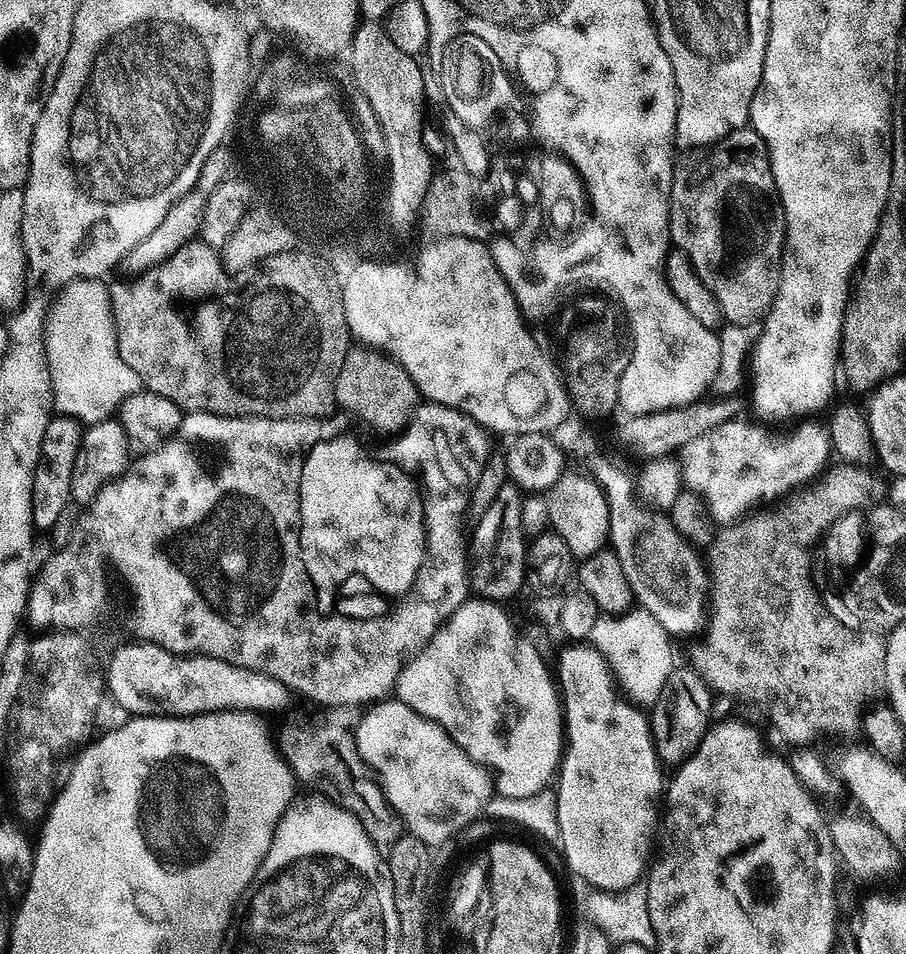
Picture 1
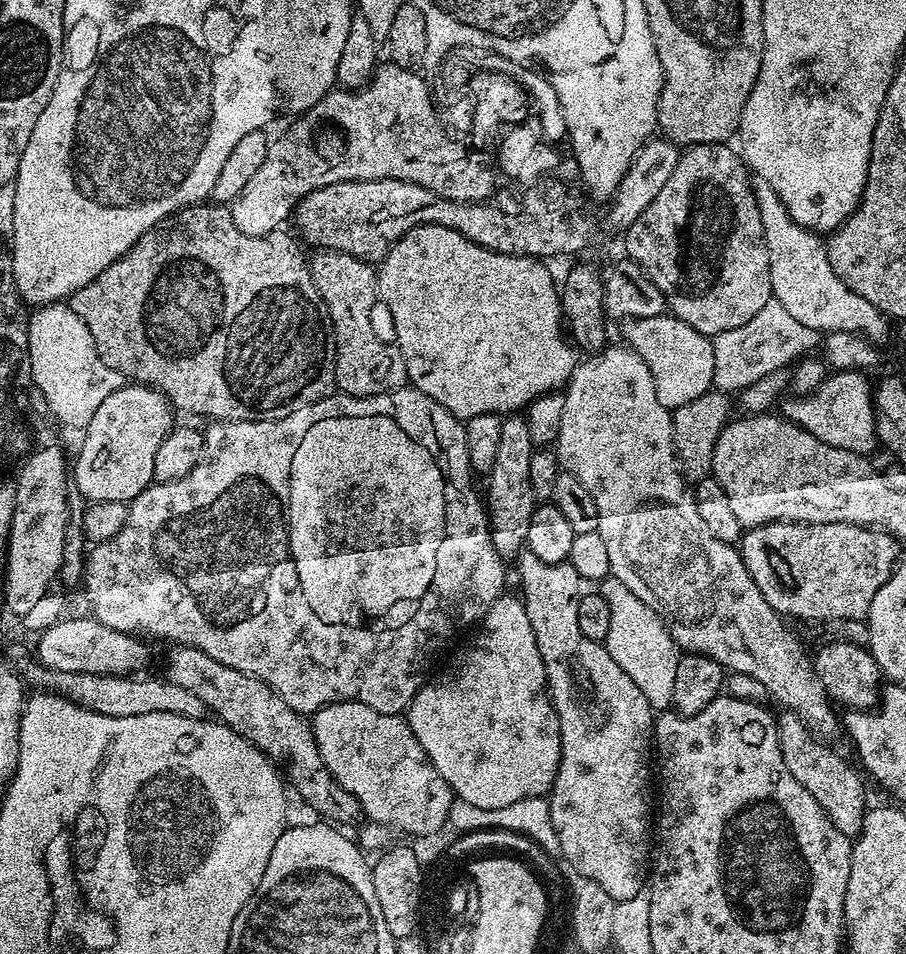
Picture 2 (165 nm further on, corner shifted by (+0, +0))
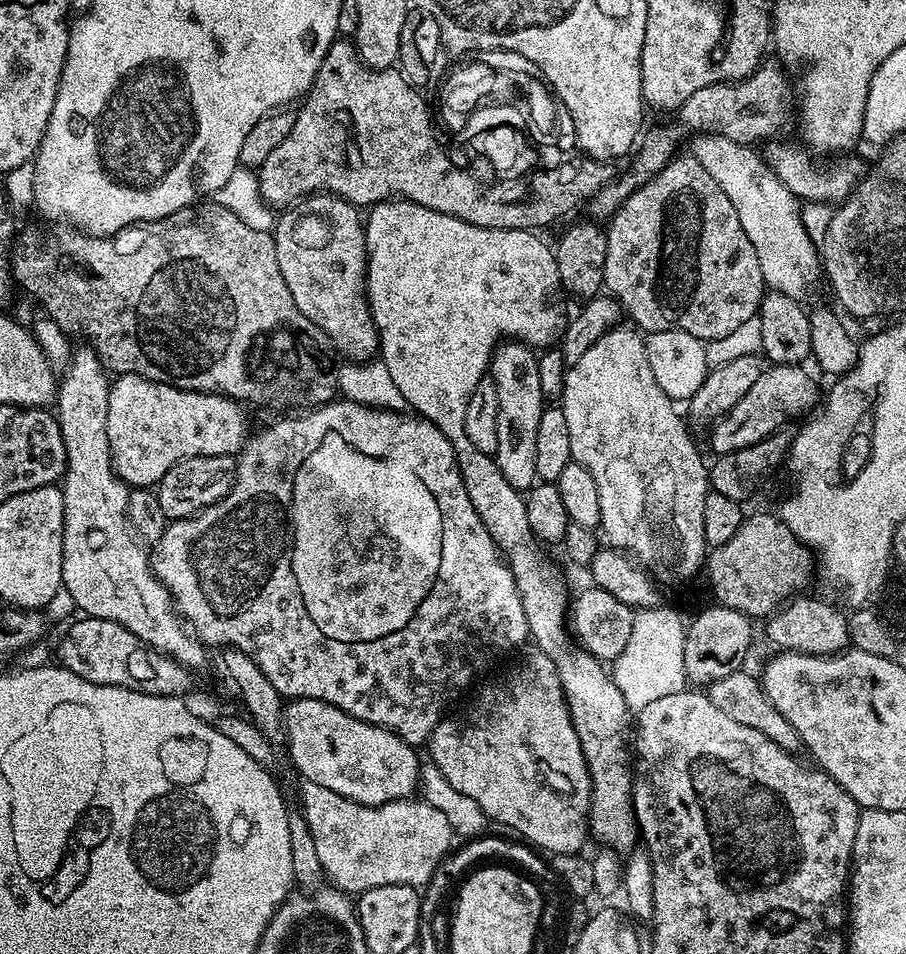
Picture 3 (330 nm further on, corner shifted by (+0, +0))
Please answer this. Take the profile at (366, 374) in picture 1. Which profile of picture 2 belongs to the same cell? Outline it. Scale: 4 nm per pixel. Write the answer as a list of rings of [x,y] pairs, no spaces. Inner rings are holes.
[[[320,250],[311,257],[312,281],[328,308],[328,323],[336,340],[336,387],[346,396],[377,396],[409,387],[406,358],[396,343],[383,340],[372,325],[372,307],[378,304],[378,272],[369,261],[359,260],[345,252]]]

